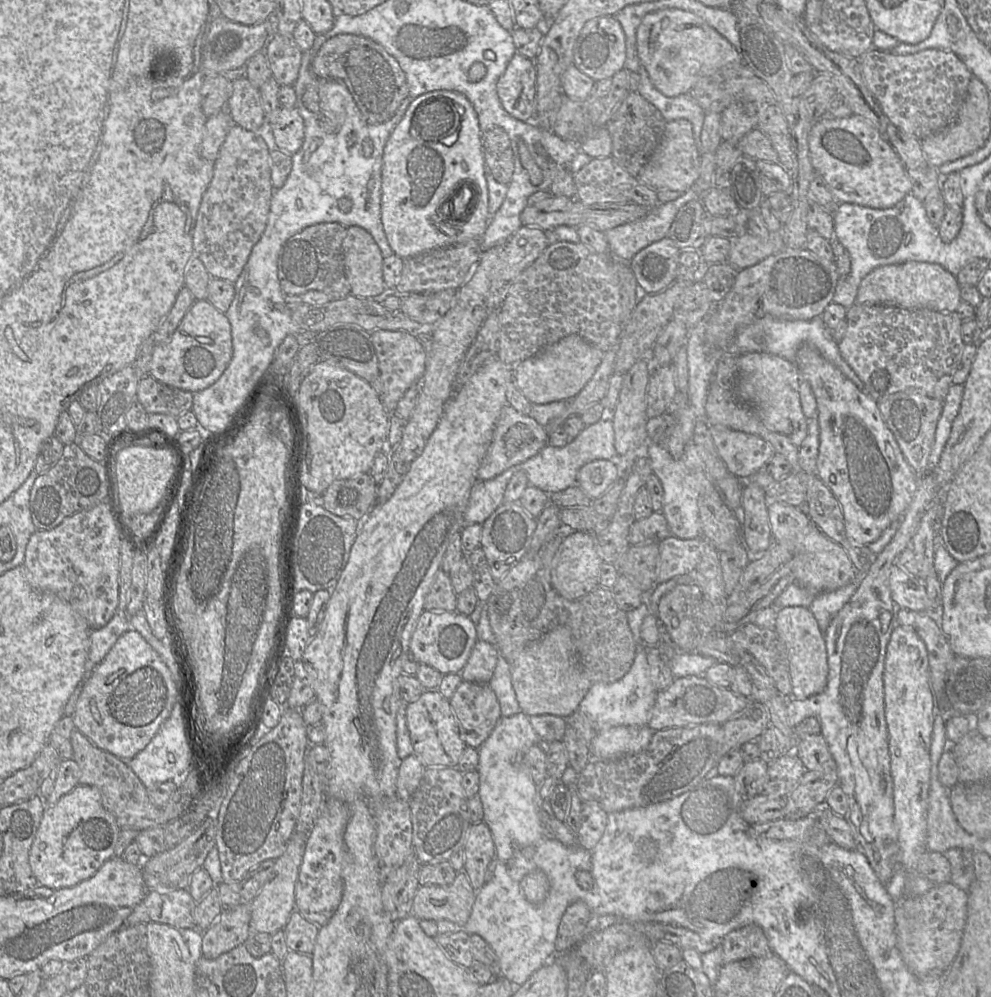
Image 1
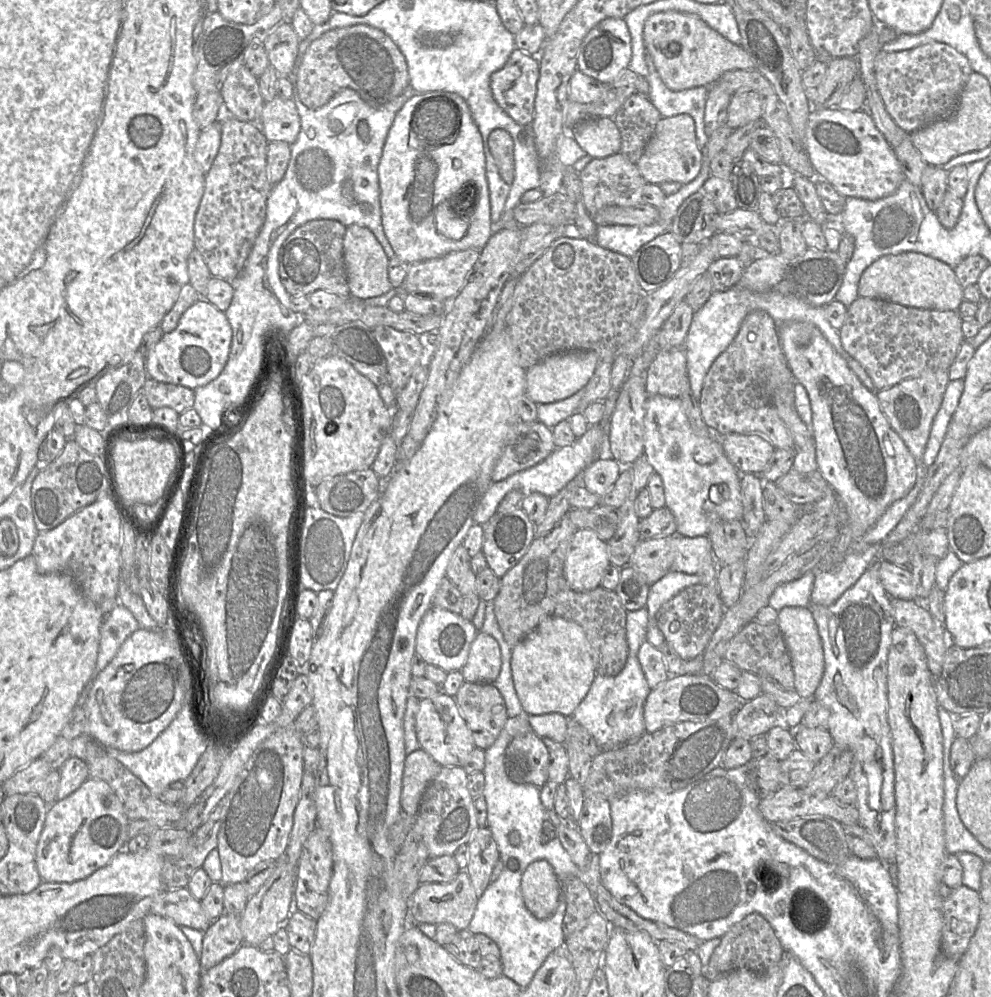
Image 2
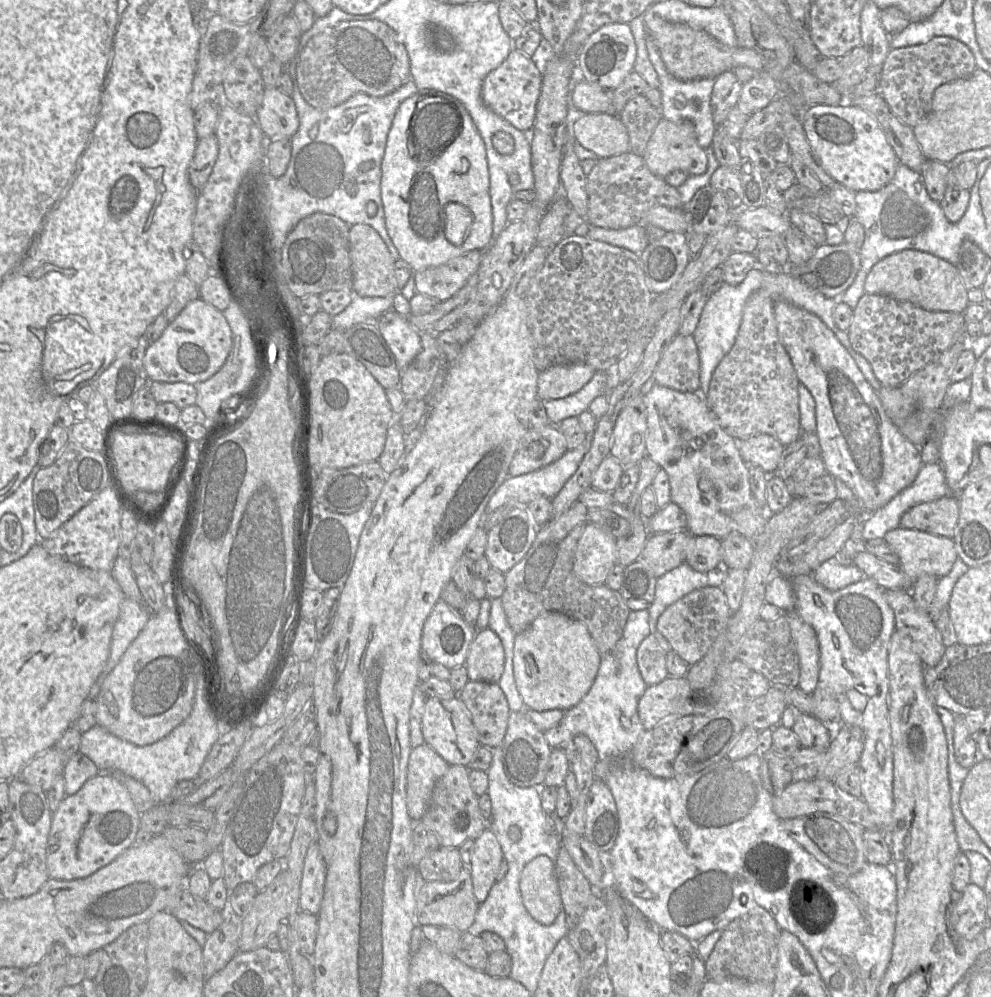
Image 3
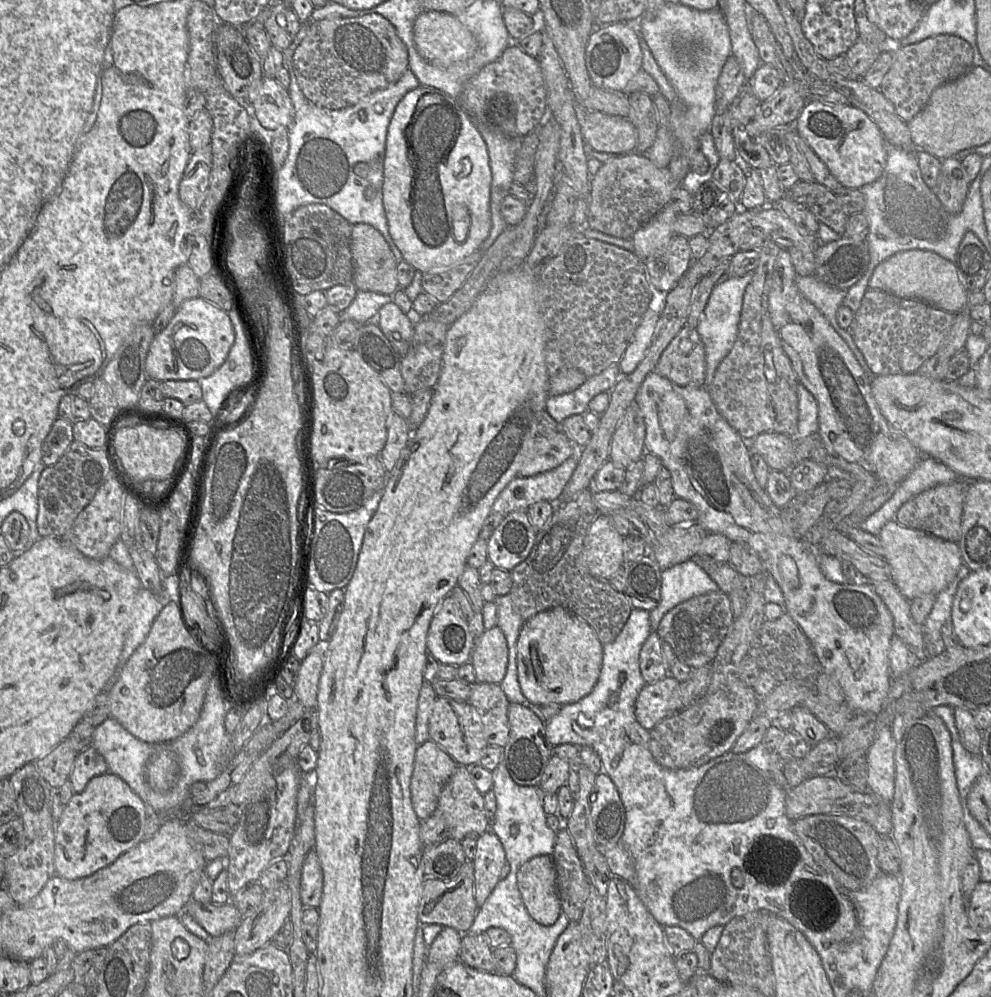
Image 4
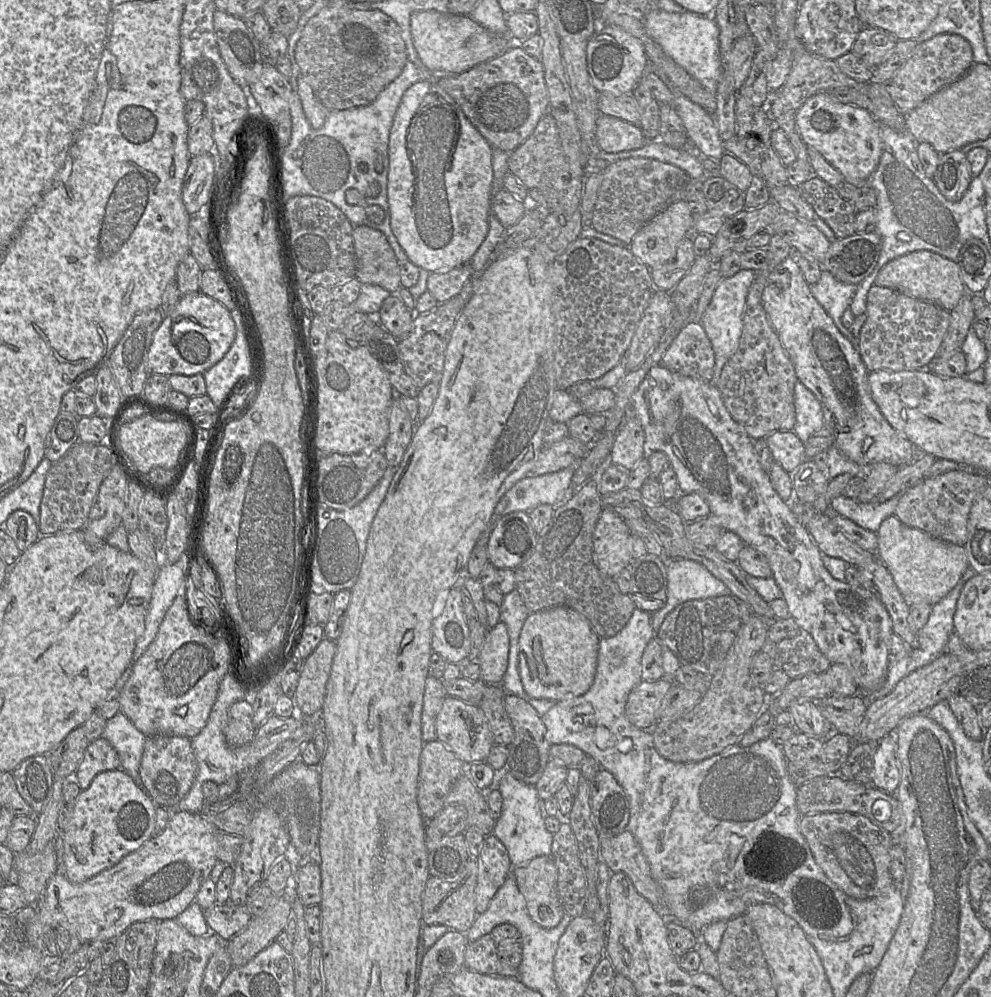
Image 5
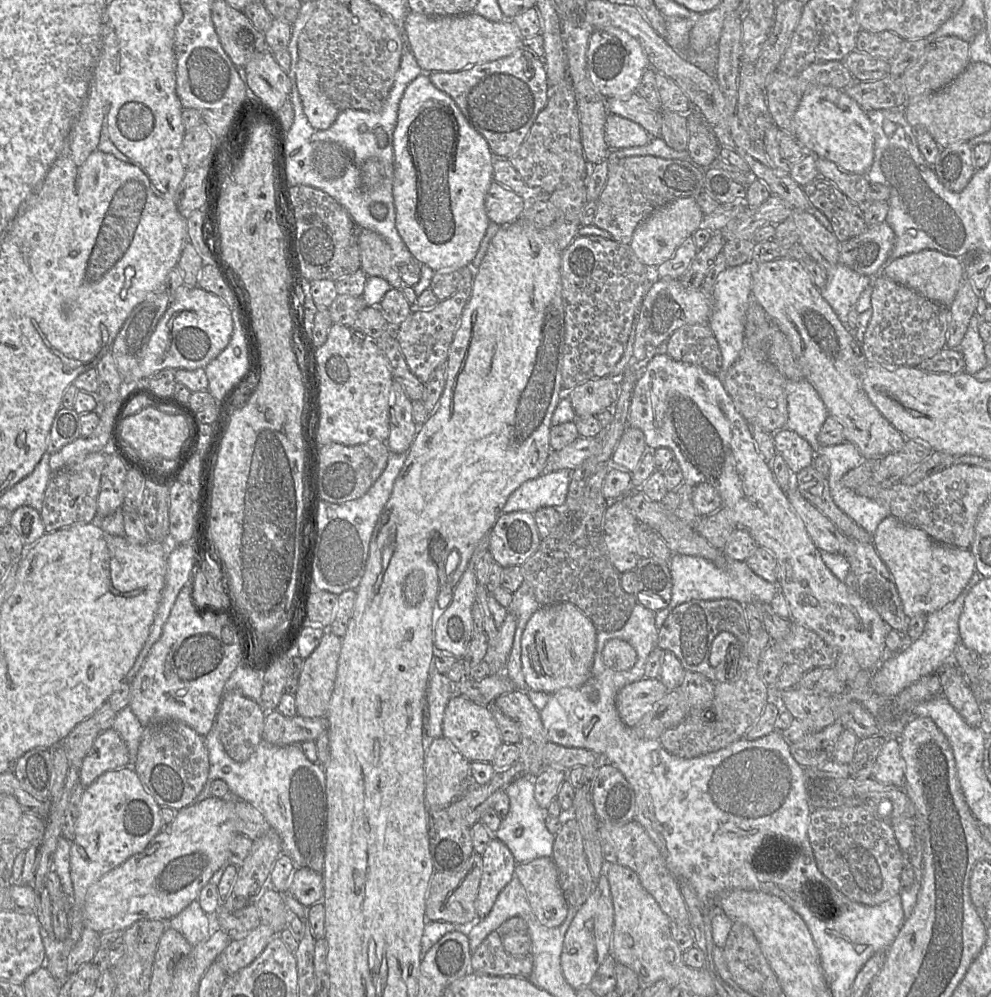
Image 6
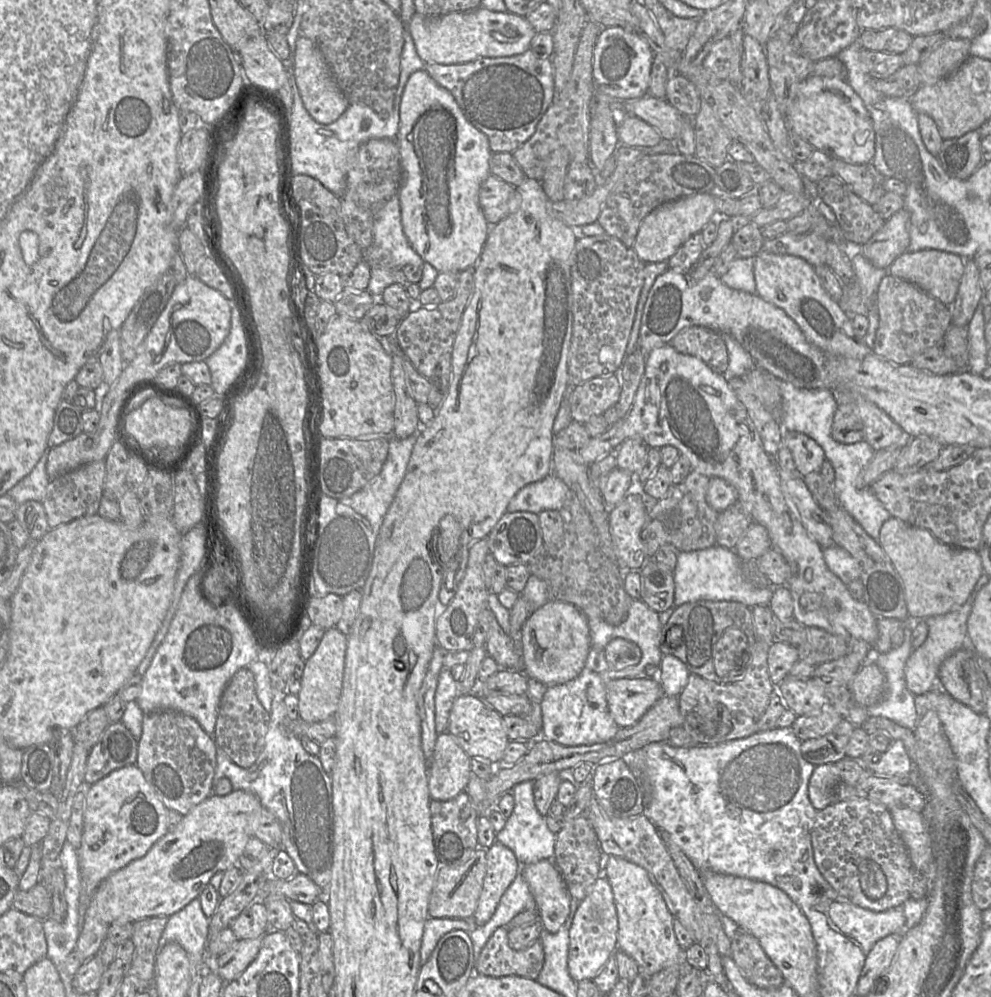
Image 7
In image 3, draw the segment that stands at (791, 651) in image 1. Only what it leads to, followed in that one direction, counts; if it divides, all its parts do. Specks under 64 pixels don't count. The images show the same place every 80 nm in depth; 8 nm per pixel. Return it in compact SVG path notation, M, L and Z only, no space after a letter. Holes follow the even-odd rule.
M794 610L786 612L786 614L799 656L800 678L798 688L812 695L818 686L820 670L817 635L813 627L805 623Z

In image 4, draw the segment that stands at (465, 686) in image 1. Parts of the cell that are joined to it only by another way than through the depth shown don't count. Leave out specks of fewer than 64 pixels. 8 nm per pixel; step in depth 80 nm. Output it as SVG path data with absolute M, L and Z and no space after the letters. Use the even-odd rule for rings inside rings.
M475 682L467 701L477 712L488 745L504 747L509 740L508 706L501 684Z

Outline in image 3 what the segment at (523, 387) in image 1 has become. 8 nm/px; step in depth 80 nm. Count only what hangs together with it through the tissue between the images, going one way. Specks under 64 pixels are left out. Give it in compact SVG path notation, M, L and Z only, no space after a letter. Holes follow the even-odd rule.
M584 363L555 365L540 371L537 395L541 401L572 395L587 384L596 370Z

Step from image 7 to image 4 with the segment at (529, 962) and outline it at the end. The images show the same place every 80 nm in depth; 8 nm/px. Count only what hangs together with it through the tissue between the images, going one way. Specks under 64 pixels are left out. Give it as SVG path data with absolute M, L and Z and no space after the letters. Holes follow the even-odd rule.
M462 933L459 960L469 967L495 972L493 948L486 933L471 935Z

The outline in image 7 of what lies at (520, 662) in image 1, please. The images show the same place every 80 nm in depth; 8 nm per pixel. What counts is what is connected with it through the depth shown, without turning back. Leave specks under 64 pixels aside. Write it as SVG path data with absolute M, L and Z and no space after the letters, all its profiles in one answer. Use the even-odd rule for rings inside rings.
M548 601L534 611L522 629L523 671L547 686L563 684L576 678L583 670L591 647L588 618L575 605Z

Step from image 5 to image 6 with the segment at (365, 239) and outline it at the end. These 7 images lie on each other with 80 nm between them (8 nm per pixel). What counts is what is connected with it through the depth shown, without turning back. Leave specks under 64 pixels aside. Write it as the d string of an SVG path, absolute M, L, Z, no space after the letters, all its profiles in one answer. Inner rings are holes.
M367 228L357 229L357 244L360 250L361 269L367 276L378 276L393 288L402 288L400 265L386 240Z

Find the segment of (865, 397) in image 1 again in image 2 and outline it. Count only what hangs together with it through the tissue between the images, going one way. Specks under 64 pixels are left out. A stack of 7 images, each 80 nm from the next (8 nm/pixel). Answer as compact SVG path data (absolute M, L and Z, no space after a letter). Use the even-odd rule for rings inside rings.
M788 322L779 326L778 336L795 381L805 387L810 398L818 471L841 502L846 513L846 523L852 530L853 541L862 538L893 502L909 493L916 483L920 468L884 415L877 392L871 392L863 385L849 368L847 361L815 325L808 322Z

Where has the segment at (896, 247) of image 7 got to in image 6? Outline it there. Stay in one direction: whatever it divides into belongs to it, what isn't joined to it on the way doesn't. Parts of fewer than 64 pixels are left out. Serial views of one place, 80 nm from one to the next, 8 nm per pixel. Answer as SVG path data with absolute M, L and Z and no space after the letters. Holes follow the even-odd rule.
M883 222L862 234L841 242L839 263L871 277L880 272L890 257L895 242L893 229Z

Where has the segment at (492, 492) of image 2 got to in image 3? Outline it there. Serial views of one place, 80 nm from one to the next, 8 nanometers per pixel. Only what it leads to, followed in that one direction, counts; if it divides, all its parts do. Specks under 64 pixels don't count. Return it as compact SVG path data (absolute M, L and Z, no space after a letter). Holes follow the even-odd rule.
M586 433L586 439L578 447L567 450L561 458L549 465L526 474L508 477L490 498L485 509L485 515L490 515L498 507L507 502L517 502L521 506L526 506L539 497L546 497L548 499L554 498L578 469L583 457L590 449L592 436L593 433Z

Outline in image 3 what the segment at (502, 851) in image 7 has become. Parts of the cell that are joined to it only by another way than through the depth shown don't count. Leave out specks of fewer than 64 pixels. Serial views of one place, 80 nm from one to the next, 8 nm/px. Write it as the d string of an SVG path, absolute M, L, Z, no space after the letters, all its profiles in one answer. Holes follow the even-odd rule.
M486 828L475 840L469 862L474 895L479 904L487 898L496 883L496 875L504 855L494 833Z

